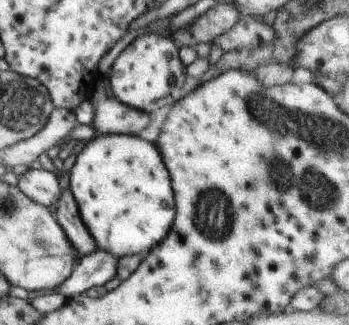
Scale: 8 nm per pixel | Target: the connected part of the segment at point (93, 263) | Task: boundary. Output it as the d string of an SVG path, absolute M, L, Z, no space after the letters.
M98 248L96 252L89 255L81 255L80 262L72 274L54 292L63 294L67 299L80 293L86 293L92 286L102 286L117 276L118 259L104 249Z

